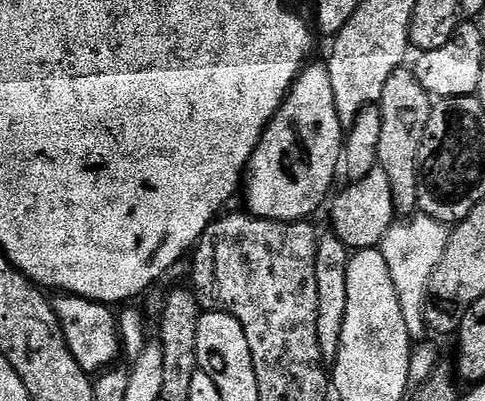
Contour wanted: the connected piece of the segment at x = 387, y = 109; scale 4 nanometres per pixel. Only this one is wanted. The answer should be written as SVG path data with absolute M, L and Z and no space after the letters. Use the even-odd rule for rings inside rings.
M400 68L385 80L385 88L377 103L381 112L381 138L377 144L378 165L389 172L395 208L400 215L411 216L417 210L417 156L423 143L423 133L429 124L432 95L417 80L414 69Z

